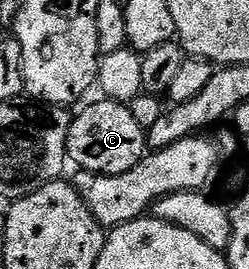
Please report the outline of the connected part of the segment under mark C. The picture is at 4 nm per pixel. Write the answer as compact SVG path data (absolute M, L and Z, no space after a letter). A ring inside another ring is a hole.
M98 98L79 116L70 121L66 154L84 172L96 172L100 176L115 176L132 170L148 152L148 132L130 113L129 107L115 100Z

